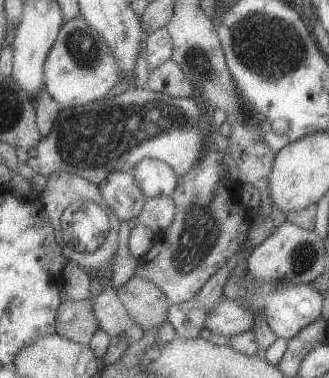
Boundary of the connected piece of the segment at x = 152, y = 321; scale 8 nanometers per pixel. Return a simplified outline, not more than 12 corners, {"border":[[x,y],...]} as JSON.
{"border":[[131,276],[116,288],[141,327],[137,352],[157,340],[170,300],[148,280]]}

